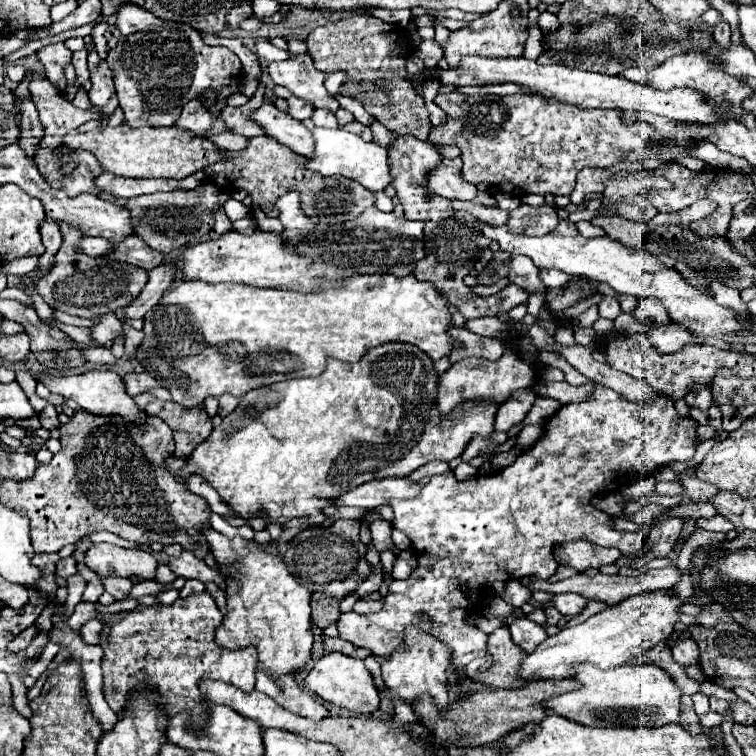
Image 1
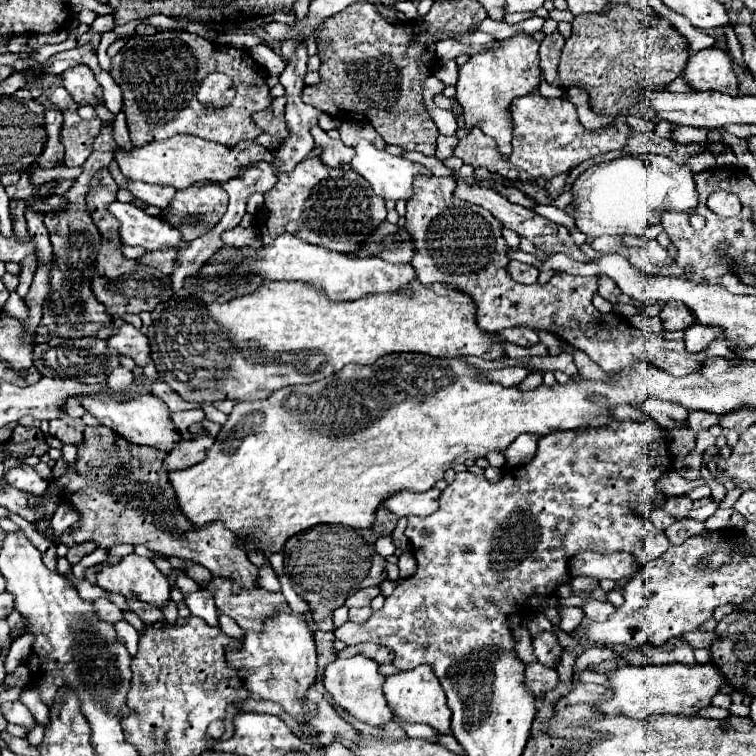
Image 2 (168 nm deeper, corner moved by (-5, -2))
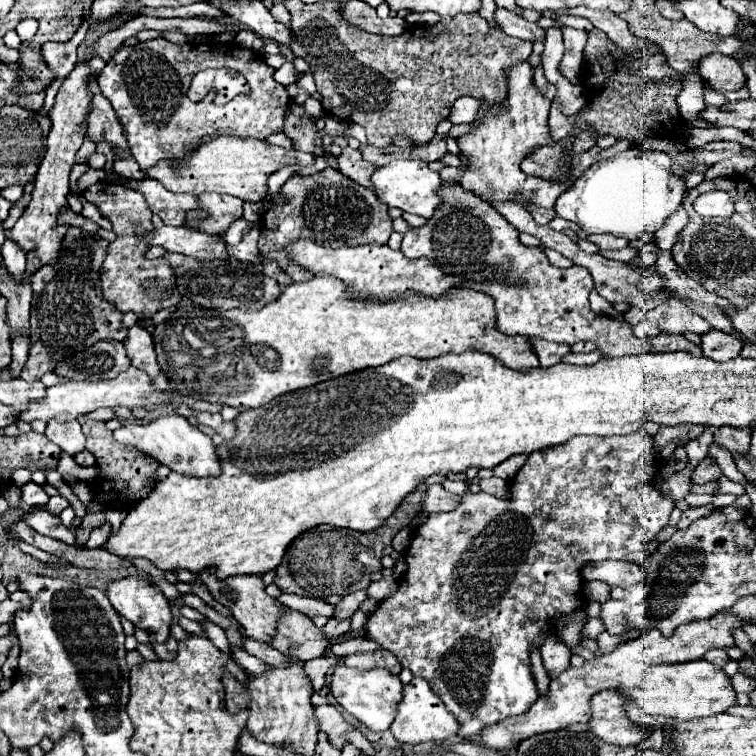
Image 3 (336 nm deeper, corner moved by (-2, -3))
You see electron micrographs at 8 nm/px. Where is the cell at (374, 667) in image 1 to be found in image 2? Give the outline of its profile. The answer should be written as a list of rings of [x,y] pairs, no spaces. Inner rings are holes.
[[[397,716],[393,720],[401,724],[401,728],[407,732],[409,738],[421,738],[421,740],[429,740],[429,742],[439,742],[439,734],[431,726],[425,726],[425,724],[405,724]]]

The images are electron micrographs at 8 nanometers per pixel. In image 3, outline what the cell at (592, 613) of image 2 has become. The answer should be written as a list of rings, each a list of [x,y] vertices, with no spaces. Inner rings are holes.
[[[608,599],[606,603],[602,603],[600,619],[602,619],[606,631],[612,633],[612,635],[618,635],[618,633],[624,633],[624,631],[626,631],[626,627],[624,627],[622,607],[624,607],[622,600]]]

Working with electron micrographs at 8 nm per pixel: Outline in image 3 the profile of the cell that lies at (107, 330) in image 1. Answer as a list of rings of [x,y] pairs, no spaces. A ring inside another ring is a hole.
[[[134,325],[128,329],[128,337],[124,341],[126,355],[134,367],[144,371],[150,377],[160,375],[160,367],[156,363],[156,353],[152,347],[152,337],[146,329]]]

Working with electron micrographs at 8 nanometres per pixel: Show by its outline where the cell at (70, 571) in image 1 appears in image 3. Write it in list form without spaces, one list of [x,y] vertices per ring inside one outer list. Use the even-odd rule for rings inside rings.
[[[104,523],[104,527],[98,527],[98,529],[94,529],[94,531],[90,533],[89,539],[86,541],[86,545],[84,545],[84,549],[102,547],[102,545],[106,543],[108,535],[110,535],[110,523]]]

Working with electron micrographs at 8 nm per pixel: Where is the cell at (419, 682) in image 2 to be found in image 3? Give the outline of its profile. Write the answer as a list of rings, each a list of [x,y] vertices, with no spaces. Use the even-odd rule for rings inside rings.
[[[414,677],[408,685],[404,685],[402,689],[402,701],[396,705],[396,717],[390,725],[392,735],[400,741],[400,743],[424,743],[424,741],[442,741],[442,739],[452,739],[456,737],[458,731],[458,723],[456,719],[448,713],[448,709],[444,707],[442,699],[436,697],[436,693],[430,689],[430,683],[422,677]]]

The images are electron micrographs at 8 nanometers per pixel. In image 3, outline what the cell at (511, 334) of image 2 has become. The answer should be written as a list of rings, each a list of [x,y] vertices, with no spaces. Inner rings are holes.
[[[530,339],[532,351],[536,353],[536,357],[540,359],[541,367],[552,367],[556,363],[560,363],[562,355],[570,353],[568,345],[558,345],[558,343],[548,343],[542,339]]]

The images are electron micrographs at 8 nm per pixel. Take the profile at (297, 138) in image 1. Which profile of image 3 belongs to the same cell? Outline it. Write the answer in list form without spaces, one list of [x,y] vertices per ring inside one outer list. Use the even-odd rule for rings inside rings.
[[[346,147],[340,155],[338,155],[338,167],[340,171],[350,177],[352,181],[364,185],[364,187],[370,187],[372,189],[372,183],[368,183],[372,171],[376,169],[372,163],[364,161],[360,151],[358,149],[352,149],[352,147]]]

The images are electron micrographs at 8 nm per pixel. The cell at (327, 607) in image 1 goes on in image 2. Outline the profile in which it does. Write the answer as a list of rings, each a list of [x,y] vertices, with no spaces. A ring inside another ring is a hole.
[[[381,506],[377,510],[377,522],[367,530],[349,528],[349,526],[319,524],[315,528],[303,530],[303,532],[299,532],[287,540],[287,544],[283,548],[283,556],[285,556],[285,574],[289,576],[291,586],[299,594],[315,592],[325,600],[339,596],[331,602],[311,604],[313,620],[317,622],[321,632],[333,632],[335,630],[331,616],[333,616],[333,610],[345,602],[345,600],[341,600],[341,596],[349,596],[351,592],[357,592],[359,588],[379,586],[387,578],[387,574],[385,574],[387,562],[383,556],[379,556],[375,552],[375,542],[377,542],[377,538],[391,534],[397,526],[397,520],[399,518],[395,514],[391,514],[385,506]]]

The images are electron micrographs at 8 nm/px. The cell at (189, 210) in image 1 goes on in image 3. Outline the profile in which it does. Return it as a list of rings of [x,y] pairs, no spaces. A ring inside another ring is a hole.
[[[202,193],[196,197],[198,209],[186,213],[186,227],[204,233],[226,233],[230,223],[242,217],[242,199],[222,193]]]

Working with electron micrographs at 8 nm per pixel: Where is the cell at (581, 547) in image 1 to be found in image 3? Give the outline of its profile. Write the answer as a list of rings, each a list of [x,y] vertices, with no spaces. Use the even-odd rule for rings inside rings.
[[[600,561],[600,563],[586,563],[582,569],[584,581],[604,581],[610,587],[632,587],[644,579],[644,571],[638,563],[632,561]]]

